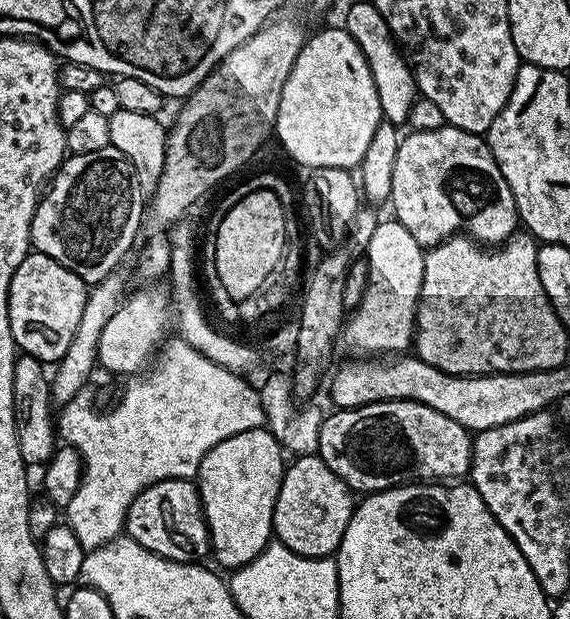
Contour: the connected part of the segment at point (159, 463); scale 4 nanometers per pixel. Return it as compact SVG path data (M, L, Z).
M178 335L172 336L170 339L164 340L154 354L153 360L142 371L134 374L130 378L131 381L123 389L123 394L119 397L119 402L112 409L98 409L95 406L95 397L91 394L90 388L83 389L77 395L73 395L73 399L69 399L69 403L61 406L57 413L57 433L61 438L64 446L71 446L79 452L80 459L83 462L82 477L76 488L76 494L65 508L65 523L73 531L73 535L77 535L77 539L81 543L83 550L96 549L105 543L109 543L114 537L120 536L124 532L127 523L127 512L129 511L129 503L133 503L133 499L137 499L137 495L141 495L141 491L145 491L145 487L149 487L153 483L161 483L165 479L185 478L190 480L194 478L198 472L201 459L205 457L208 451L212 450L217 443L224 442L233 435L240 434L241 431L262 428L266 424L264 408L261 407L261 399L259 390L243 377L236 375L235 372L229 371L220 364L213 363L207 356L201 355L192 347L187 340Z

